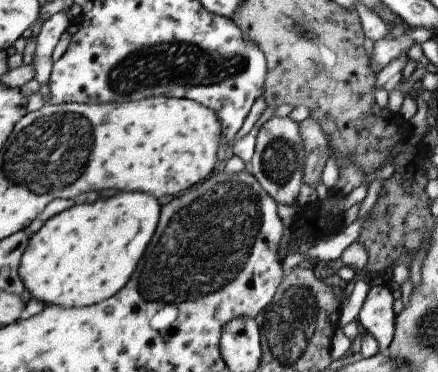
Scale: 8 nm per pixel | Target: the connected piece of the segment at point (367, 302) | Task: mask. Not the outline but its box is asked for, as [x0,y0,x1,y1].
[356,286,393,353]

